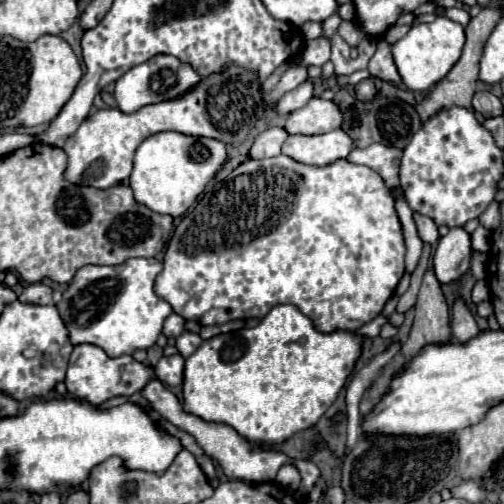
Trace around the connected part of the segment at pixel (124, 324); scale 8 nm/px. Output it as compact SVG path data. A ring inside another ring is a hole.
M130 258L118 266L82 266L74 276L74 282L62 292L62 300L56 304L72 344L94 344L100 346L108 356L116 358L122 354L132 354L142 348L148 350L156 344L158 334L162 332L164 320L172 314L172 306L154 294L154 280L162 272L162 262L156 258Z

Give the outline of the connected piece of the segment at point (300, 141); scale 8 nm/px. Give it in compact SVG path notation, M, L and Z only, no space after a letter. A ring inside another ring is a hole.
M332 130L320 136L288 136L282 154L310 166L326 166L346 158L354 148L352 138L344 130Z

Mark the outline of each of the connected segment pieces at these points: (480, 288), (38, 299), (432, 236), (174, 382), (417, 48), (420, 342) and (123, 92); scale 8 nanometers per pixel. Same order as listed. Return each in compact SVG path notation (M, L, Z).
M478 280L476 286L474 286L474 290L472 290L472 300L474 300L474 304L478 304L478 302L482 302L482 300L486 300L486 298L490 298L488 286L486 286L484 280Z
M28 284L18 296L18 300L26 304L38 304L38 306L52 304L52 288L46 284Z
M414 212L414 222L416 222L416 228L418 228L418 234L422 238L422 242L428 242L428 244L436 244L440 234L438 234L438 226L434 224L432 218L426 218L424 214L418 214Z
M180 354L162 356L160 362L154 366L154 372L166 386L180 386L184 378L184 358Z
M436 16L436 20L430 24L412 26L410 32L392 46L392 54L404 84L410 90L428 90L452 70L452 66L458 62L462 54L462 46L464 28L446 16Z
M428 268L418 292L416 316L408 340L402 344L400 354L408 362L414 354L420 352L426 344L440 344L452 340L450 334L450 310L442 294L440 282L434 276L434 270Z
M158 54L134 68L130 68L124 76L120 76L116 80L116 88L114 88L114 98L116 104L122 112L136 112L146 104L158 104L164 100L174 100L180 98L182 94L186 94L190 88L194 88L200 82L200 74L186 62L180 62L174 56L168 54Z

